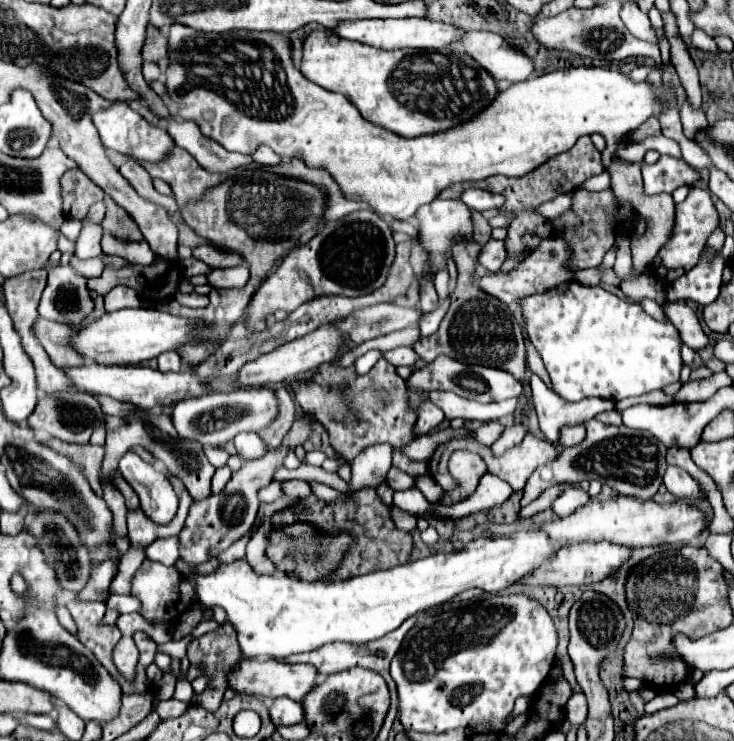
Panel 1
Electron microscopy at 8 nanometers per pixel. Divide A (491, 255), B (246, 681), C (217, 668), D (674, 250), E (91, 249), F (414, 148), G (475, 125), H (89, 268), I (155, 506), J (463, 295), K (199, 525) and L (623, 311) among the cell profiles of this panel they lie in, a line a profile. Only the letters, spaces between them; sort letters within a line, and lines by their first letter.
A
B
C
D
E
F G
H
I
J
K
L

